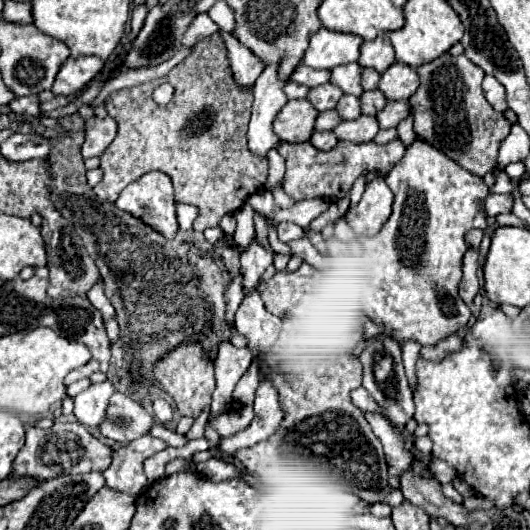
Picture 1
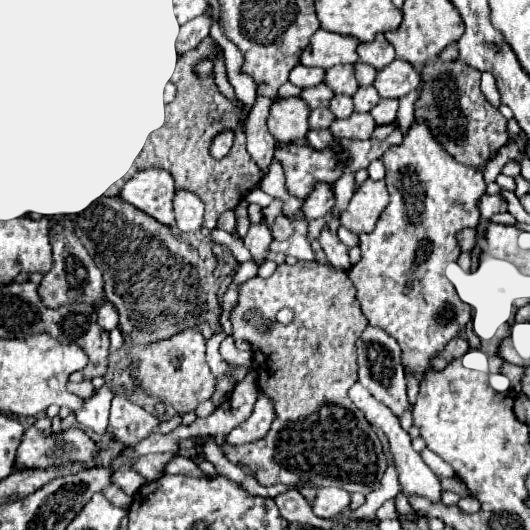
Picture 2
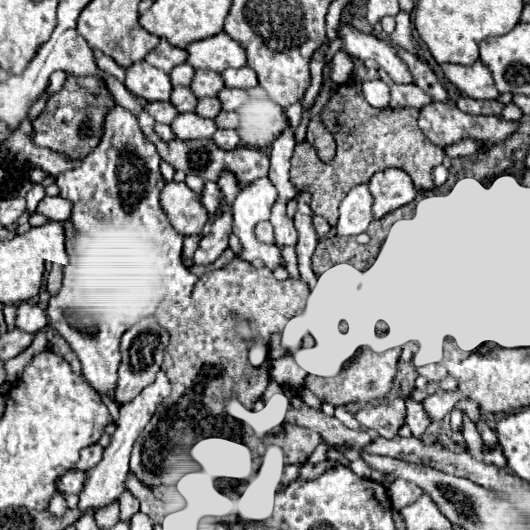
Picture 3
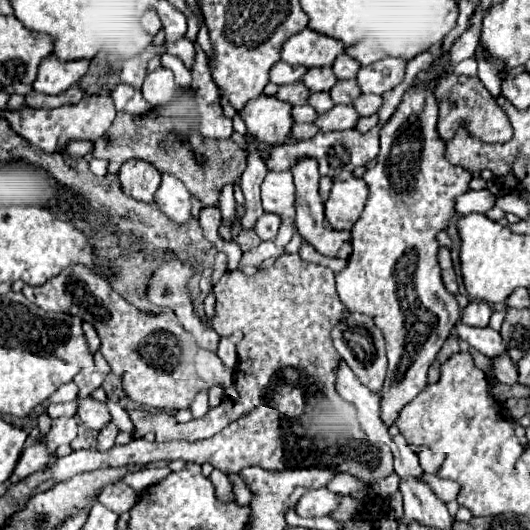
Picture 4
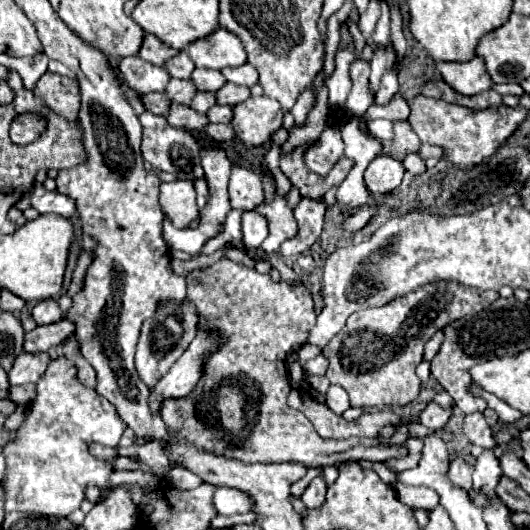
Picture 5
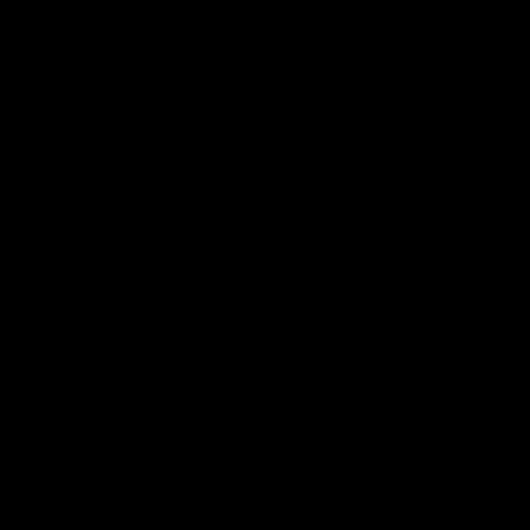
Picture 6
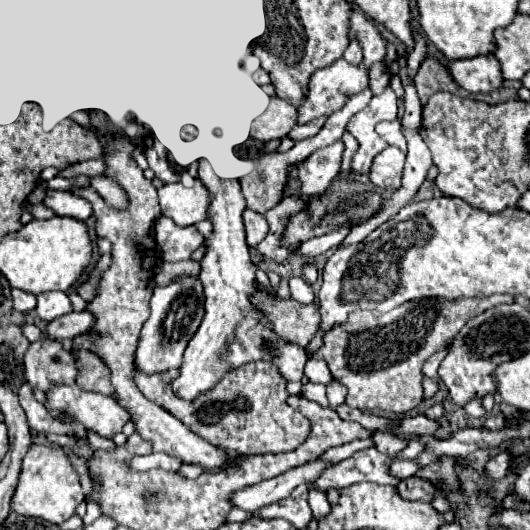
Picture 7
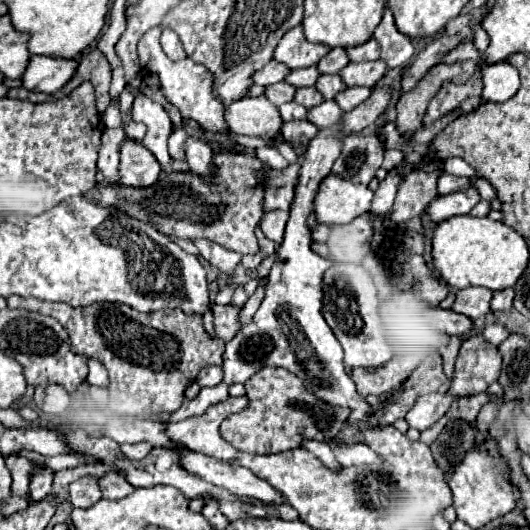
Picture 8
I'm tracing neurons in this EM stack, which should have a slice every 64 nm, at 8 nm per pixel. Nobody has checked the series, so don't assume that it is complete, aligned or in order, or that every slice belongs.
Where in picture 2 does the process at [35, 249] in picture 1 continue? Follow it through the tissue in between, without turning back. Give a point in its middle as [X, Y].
[11, 245]

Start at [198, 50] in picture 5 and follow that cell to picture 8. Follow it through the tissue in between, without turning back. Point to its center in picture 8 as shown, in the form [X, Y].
[294, 50]

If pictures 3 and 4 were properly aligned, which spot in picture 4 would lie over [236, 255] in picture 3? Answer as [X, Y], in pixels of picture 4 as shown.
[297, 250]

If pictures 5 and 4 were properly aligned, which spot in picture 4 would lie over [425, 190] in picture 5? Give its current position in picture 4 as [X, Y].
[96, 188]

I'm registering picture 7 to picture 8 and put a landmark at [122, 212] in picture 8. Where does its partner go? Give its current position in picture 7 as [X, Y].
[407, 212]

